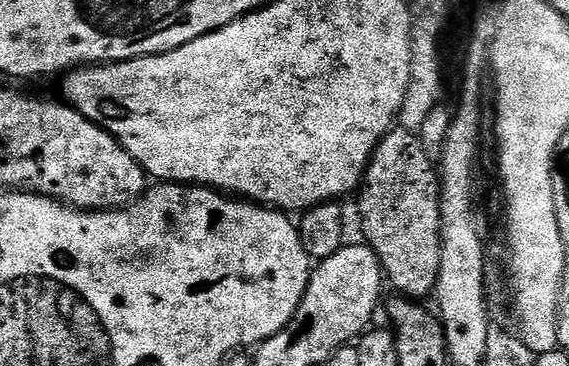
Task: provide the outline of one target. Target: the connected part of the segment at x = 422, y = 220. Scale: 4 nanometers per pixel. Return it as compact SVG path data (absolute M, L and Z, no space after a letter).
M395 127L374 151L374 157L366 168L366 175L360 185L358 212L362 215L362 232L365 243L376 253L382 263L387 281L394 283L395 293L406 298L430 296L438 285L440 254L442 253L442 219L440 218L440 176L431 153L422 145L421 139L406 128Z

